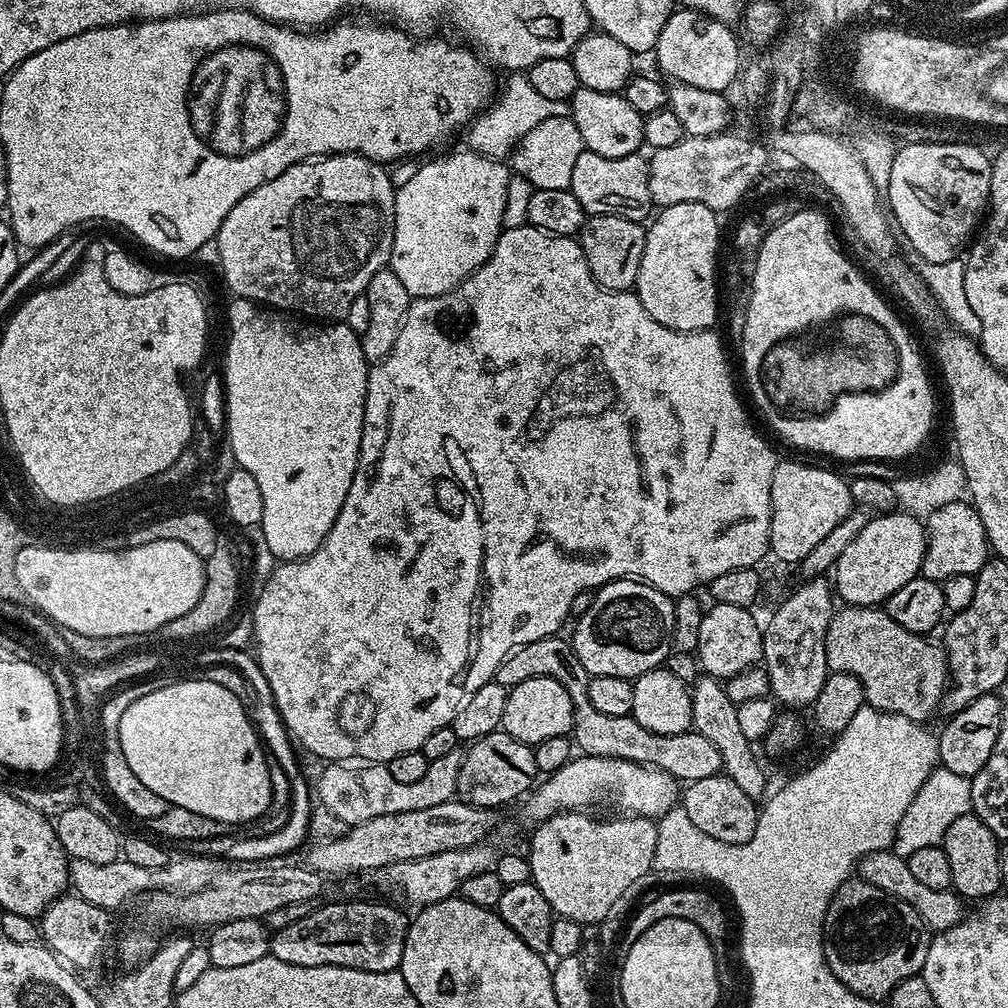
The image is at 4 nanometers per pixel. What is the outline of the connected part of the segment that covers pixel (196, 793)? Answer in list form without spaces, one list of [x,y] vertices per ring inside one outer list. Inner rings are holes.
[[[180,684],[165,689],[164,692],[156,692],[154,698],[140,700],[140,705],[137,708],[132,708],[132,713],[128,716],[124,716],[124,732],[120,735],[120,741],[122,742],[122,752],[128,752],[128,760],[132,760],[130,770],[134,770],[138,780],[144,780],[144,784],[156,788],[156,792],[160,792],[160,798],[168,796],[168,800],[176,800],[176,804],[188,804],[188,808],[196,808],[196,812],[205,812],[206,818],[245,820],[255,812],[260,812],[260,809],[269,803],[268,775],[262,771],[260,755],[254,750],[252,732],[246,730],[242,701],[226,686],[218,686],[218,684]]]

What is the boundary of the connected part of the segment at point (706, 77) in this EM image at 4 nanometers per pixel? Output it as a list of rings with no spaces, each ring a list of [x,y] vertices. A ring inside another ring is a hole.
[[[681,7],[673,11],[672,17],[662,28],[662,34],[658,34],[654,49],[656,64],[669,76],[669,81],[724,93],[742,72],[740,44],[732,31],[720,20],[695,12],[692,8]]]

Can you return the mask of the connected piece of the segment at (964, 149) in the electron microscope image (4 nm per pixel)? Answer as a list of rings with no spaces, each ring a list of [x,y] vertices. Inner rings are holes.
[[[925,142],[908,144],[905,148],[904,145],[897,147],[894,166],[890,166],[890,186],[886,193],[886,204],[890,209],[891,219],[898,226],[902,226],[906,234],[907,247],[913,248],[920,255],[921,261],[950,262],[969,247],[989,207],[992,161],[989,153],[984,153],[984,150],[983,147],[974,145],[928,144]]]

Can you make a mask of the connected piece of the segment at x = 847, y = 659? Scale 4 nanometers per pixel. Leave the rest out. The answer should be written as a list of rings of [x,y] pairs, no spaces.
[[[840,606],[829,615],[826,630],[826,662],[829,672],[854,674],[854,678],[862,682],[867,707],[902,714],[917,722],[928,722],[932,715],[937,715],[940,700],[950,684],[948,656],[944,653],[943,643],[936,641],[935,644],[927,635],[906,630],[906,626],[898,626],[898,622],[894,622],[894,618],[890,618],[887,610],[880,606]]]

